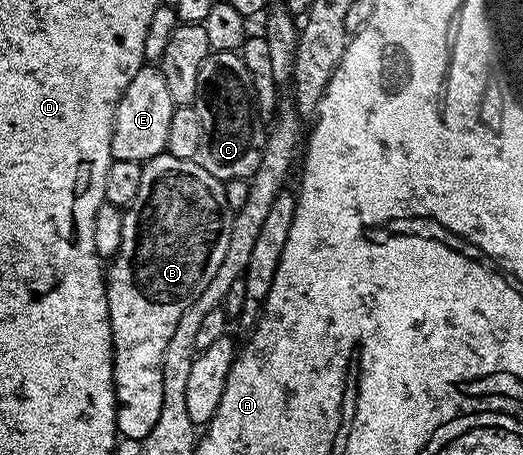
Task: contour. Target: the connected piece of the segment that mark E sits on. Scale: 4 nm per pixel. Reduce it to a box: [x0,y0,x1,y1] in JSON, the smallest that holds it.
[112,63,176,162]

